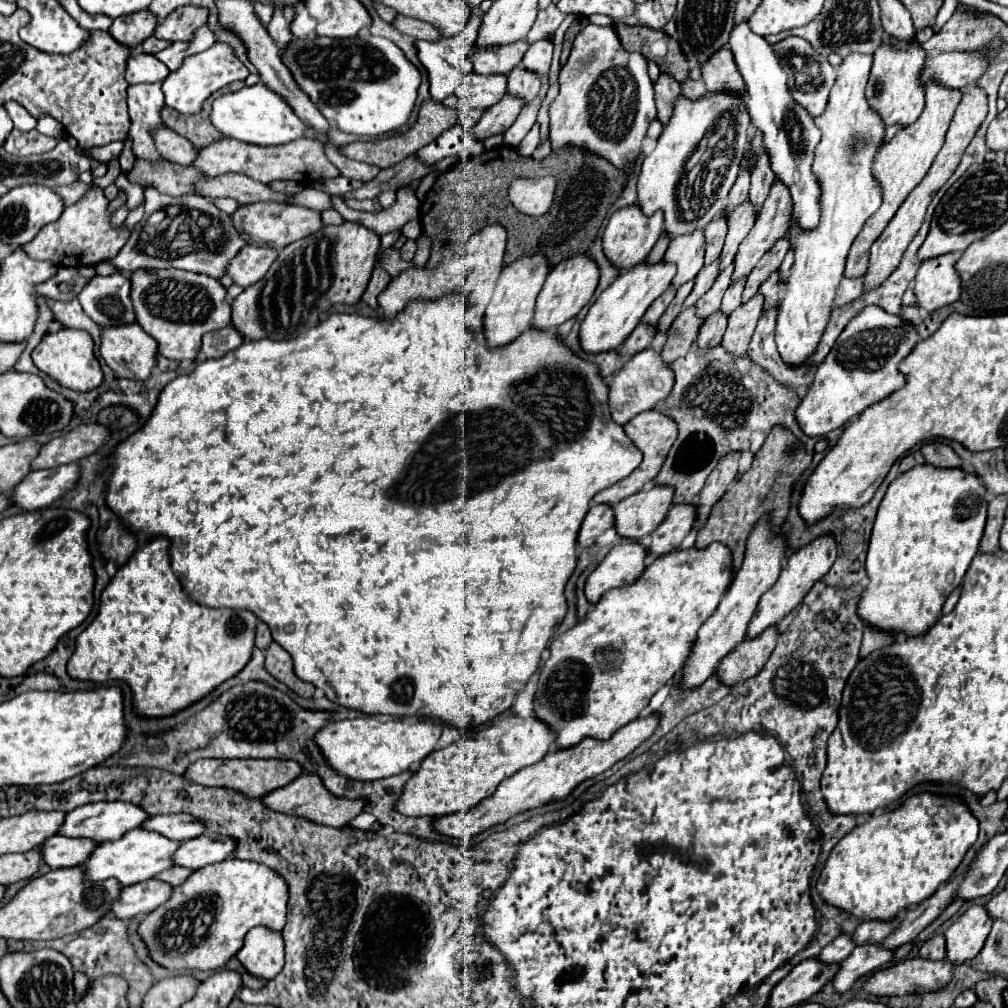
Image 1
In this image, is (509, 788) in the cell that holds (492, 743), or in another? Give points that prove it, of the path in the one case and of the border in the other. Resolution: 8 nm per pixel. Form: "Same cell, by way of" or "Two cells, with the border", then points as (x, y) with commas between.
Two cells, with the border (460, 812), (468, 812), (472, 807), (476, 807), (486, 797), (493, 795), (498, 785), (504, 779), (514, 776), (520, 769), (535, 765), (553, 749)

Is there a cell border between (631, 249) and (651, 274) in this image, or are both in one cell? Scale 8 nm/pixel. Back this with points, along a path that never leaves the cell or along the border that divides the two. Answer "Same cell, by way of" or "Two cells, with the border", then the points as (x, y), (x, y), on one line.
Two cells, with the border (621, 272), (629, 271), (630, 269), (637, 267), (640, 263), (643, 263), (646, 260)

